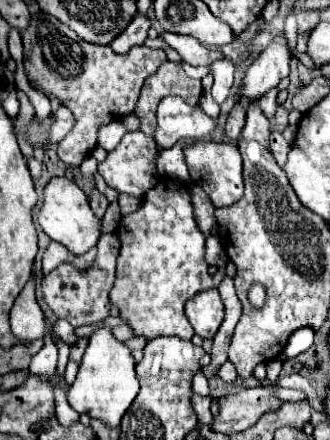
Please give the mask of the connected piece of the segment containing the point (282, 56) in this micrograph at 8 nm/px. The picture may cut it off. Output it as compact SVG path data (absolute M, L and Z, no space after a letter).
M277 35L249 65L241 87L241 97L259 99L271 87L277 87L279 81L289 75L291 59L293 59L293 53L287 37Z

